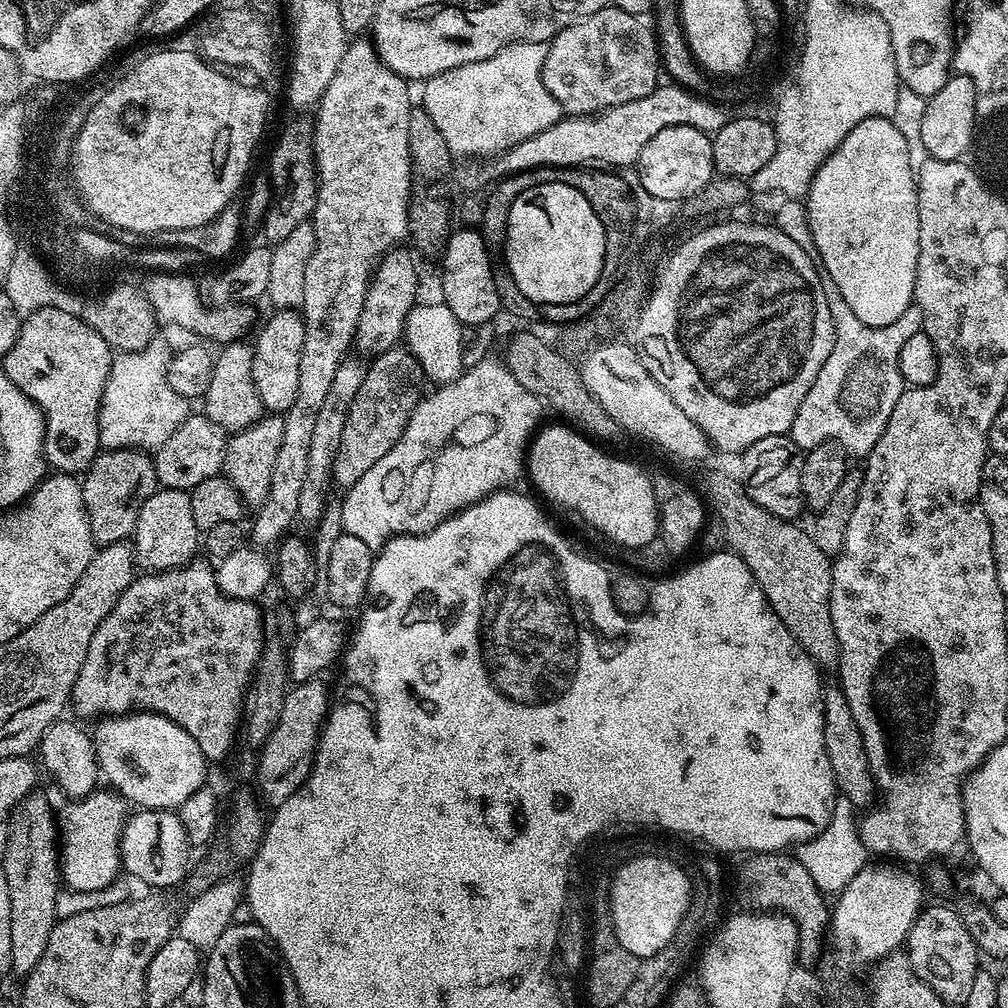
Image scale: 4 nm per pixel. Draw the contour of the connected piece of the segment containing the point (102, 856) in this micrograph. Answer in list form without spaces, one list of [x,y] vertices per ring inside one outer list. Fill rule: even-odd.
[[[97,790],[88,796],[82,796],[68,802],[64,813],[58,816],[58,832],[62,837],[62,859],[60,870],[62,880],[73,891],[102,890],[116,882],[122,872],[120,862],[120,835],[124,829],[124,821],[129,815],[130,808],[123,796],[115,790]]]

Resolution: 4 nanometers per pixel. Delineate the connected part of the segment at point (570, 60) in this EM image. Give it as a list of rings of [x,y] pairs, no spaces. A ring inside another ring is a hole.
[[[609,6],[590,14],[584,20],[579,20],[570,26],[566,26],[553,40],[547,41],[548,53],[546,54],[546,62],[543,63],[542,82],[546,82],[546,90],[550,90],[550,94],[554,94],[554,98],[559,102],[561,113],[568,116],[590,116],[597,112],[604,112],[607,108],[622,106],[626,102],[634,102],[638,98],[646,98],[646,94],[650,94],[657,88],[656,71],[659,73],[662,68],[660,50],[656,42],[655,31],[649,25],[647,28],[644,23],[645,21],[639,16],[626,14],[626,10],[618,10],[615,6]]]

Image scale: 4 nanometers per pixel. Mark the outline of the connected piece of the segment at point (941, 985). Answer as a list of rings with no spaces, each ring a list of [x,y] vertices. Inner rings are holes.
[[[944,904],[925,907],[912,923],[906,941],[906,955],[910,966],[914,966],[914,974],[938,994],[950,1006],[962,1006],[966,998],[970,998],[970,985],[978,971],[976,956],[978,949],[974,938],[970,938],[970,930],[966,930],[963,915]]]

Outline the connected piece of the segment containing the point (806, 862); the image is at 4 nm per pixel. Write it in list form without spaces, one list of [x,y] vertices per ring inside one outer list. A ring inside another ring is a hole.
[[[839,795],[831,820],[823,831],[814,839],[797,847],[797,860],[804,865],[815,884],[826,894],[838,894],[856,874],[867,867],[868,851],[861,840],[858,820],[854,812],[856,812],[855,805],[845,796]]]

